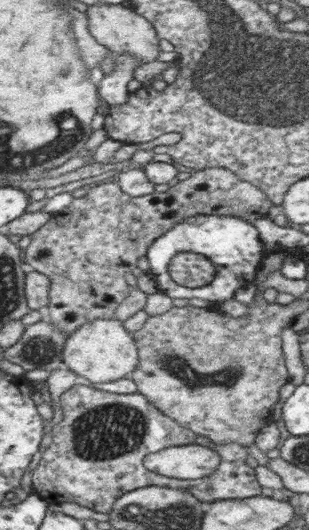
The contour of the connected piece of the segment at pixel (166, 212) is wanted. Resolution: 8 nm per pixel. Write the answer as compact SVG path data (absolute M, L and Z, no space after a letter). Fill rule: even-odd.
M216 167L197 171L182 182L175 182L165 192L156 192L144 196L130 196L117 183L104 182L89 190L86 196L74 198L74 202L54 214L50 219L52 230L48 223L38 232L30 234L32 240L23 250L24 262L34 271L44 274L50 280L50 302L48 310L50 324L62 328L65 332L74 332L78 325L88 323L98 318L112 319L122 301L130 295L130 272L138 268L138 260L148 256L153 243L160 239L176 223L201 214L230 215L253 219L253 216L267 218L274 209L269 195L251 181L242 180L234 171L226 167Z

